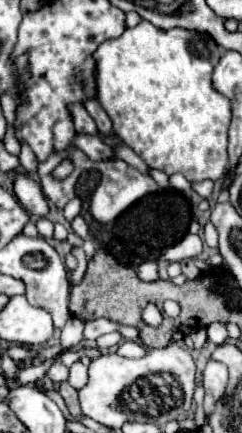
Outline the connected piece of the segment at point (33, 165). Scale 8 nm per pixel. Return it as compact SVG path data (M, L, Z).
M21 144L20 165L22 165L22 171L26 171L28 175L34 175L38 171L38 159L26 144Z

